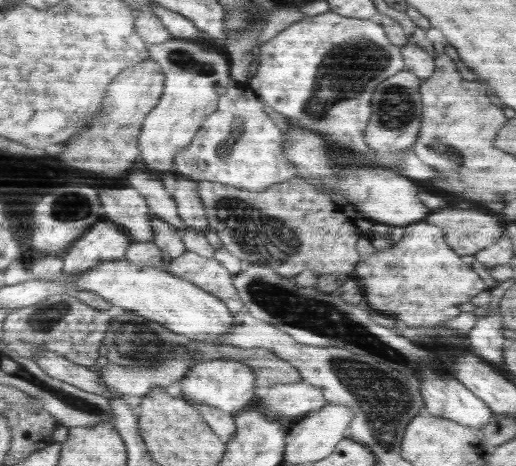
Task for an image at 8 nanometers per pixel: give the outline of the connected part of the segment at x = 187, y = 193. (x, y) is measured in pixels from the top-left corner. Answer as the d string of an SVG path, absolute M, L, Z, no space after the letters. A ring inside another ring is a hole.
M176 175L173 198L181 220L188 227L204 232L208 226L208 220L203 202L201 202L201 198L197 194L197 182L190 179L179 179Z

